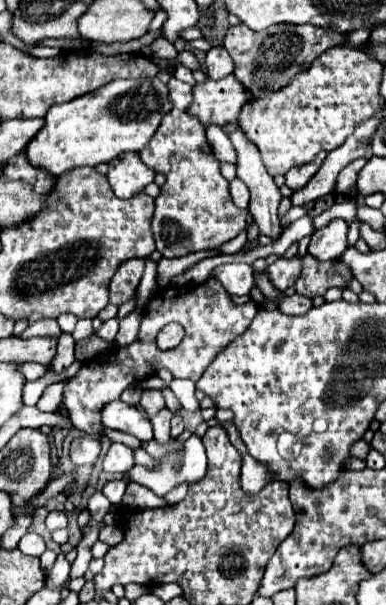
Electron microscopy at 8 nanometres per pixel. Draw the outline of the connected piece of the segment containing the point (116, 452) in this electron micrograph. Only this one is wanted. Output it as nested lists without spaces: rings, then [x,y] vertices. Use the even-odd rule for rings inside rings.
[[[112,444],[106,458],[104,458],[104,472],[112,474],[126,474],[130,468],[134,468],[134,450],[130,450],[124,444]]]

